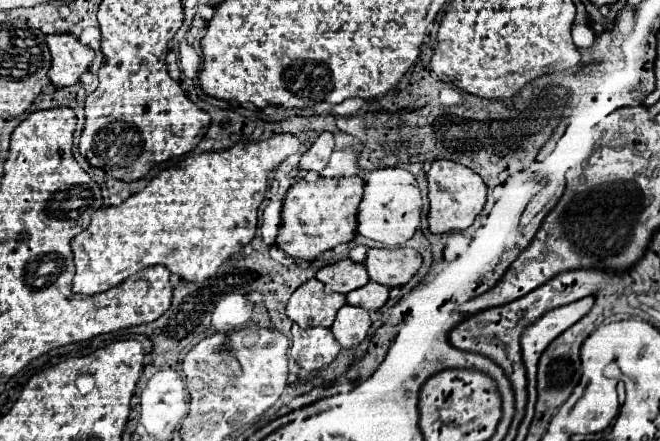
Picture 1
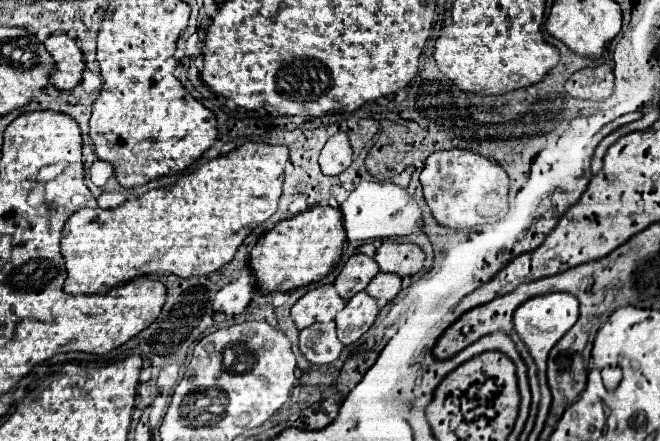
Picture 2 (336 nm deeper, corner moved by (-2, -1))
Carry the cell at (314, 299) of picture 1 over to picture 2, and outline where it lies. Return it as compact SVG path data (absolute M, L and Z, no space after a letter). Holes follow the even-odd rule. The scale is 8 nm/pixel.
M331 284L317 286L309 290L303 298L299 298L291 308L291 318L295 326L301 330L315 322L331 322L335 320L337 312L341 312L345 302L337 296Z

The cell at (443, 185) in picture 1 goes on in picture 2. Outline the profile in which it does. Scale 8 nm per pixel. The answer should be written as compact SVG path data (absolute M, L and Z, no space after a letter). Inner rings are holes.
M455 148L431 154L421 172L421 186L433 218L445 228L475 228L481 224L493 224L507 214L509 176L499 164L469 150Z

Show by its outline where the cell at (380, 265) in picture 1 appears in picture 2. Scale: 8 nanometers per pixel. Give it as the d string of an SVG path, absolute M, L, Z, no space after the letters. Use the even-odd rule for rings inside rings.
M383 242L375 252L375 262L381 272L393 272L397 276L415 276L425 262L425 254L415 244Z

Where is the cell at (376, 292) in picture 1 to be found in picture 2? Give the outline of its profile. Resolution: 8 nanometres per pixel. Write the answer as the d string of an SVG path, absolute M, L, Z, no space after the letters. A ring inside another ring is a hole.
M379 272L365 288L365 292L373 296L381 306L391 302L399 294L399 290L401 290L401 278L387 272Z

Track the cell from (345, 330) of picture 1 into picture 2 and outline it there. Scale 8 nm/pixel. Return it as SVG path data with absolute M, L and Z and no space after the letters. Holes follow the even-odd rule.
M367 292L355 294L347 306L337 314L337 336L343 344L353 344L361 334L365 334L379 314L379 304Z

